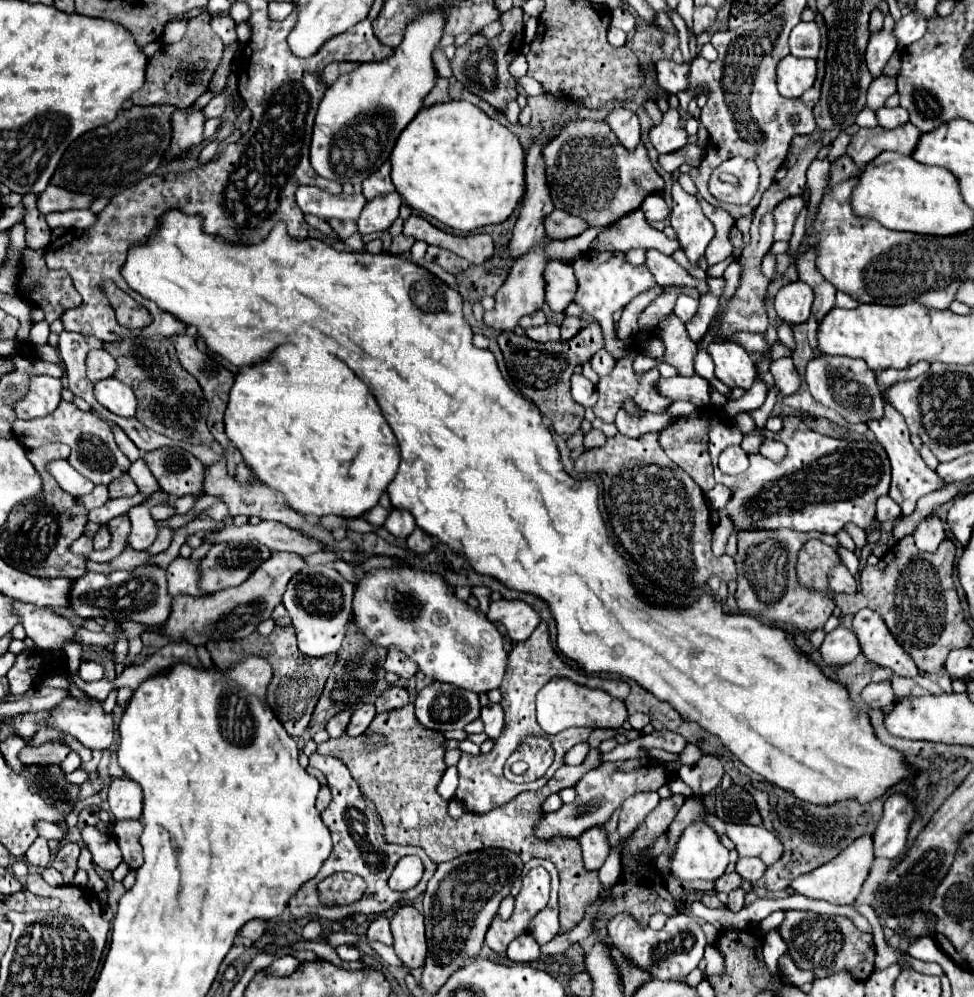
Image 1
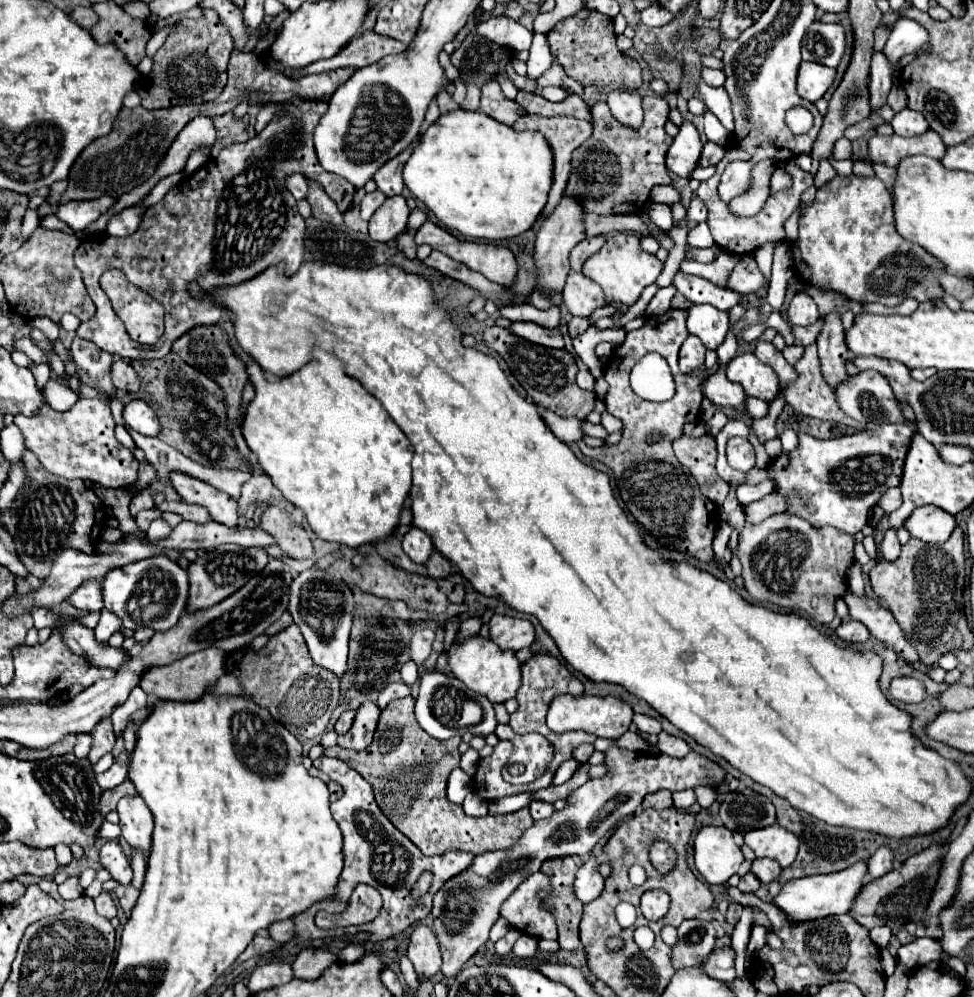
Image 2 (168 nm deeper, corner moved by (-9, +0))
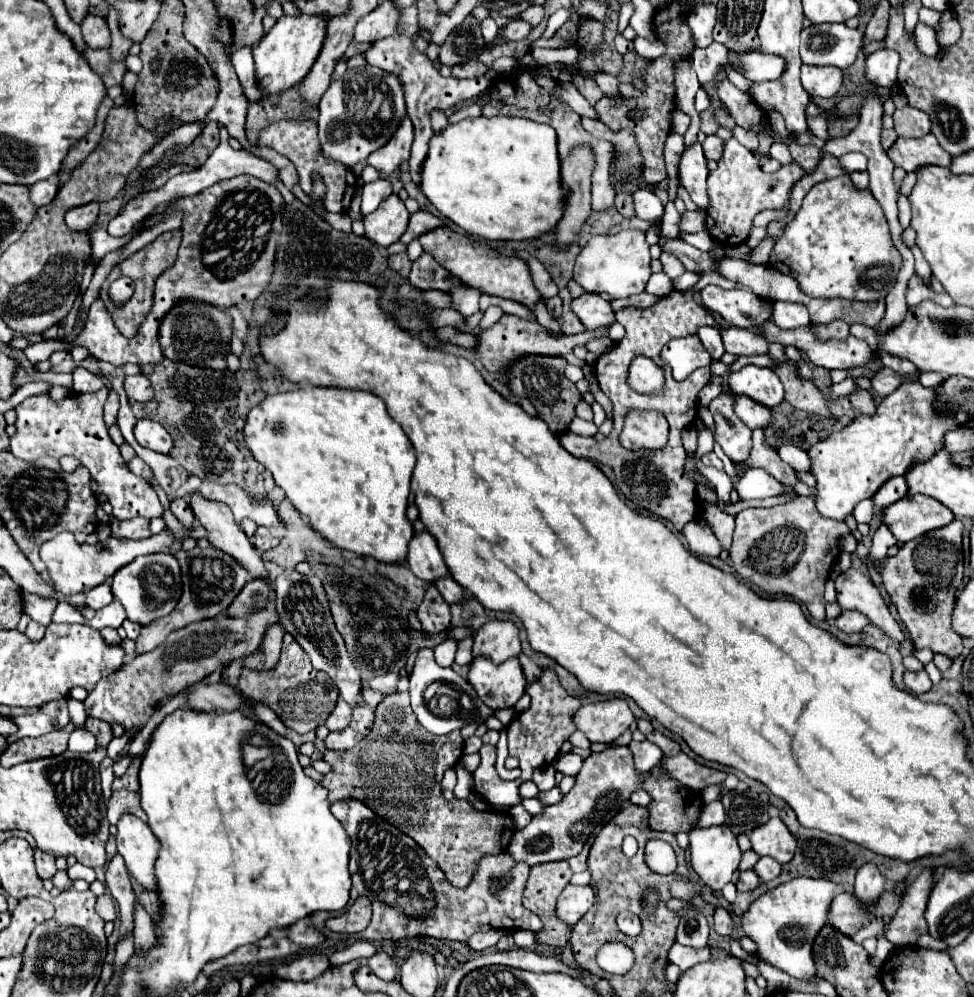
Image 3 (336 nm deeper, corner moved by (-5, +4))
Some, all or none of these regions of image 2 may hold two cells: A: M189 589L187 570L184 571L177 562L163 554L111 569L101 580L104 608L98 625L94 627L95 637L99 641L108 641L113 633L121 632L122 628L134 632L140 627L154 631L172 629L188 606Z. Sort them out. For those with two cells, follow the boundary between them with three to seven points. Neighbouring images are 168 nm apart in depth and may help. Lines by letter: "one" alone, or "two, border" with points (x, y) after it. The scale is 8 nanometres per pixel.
A: two, border (104, 608), (110, 611), (123, 627)

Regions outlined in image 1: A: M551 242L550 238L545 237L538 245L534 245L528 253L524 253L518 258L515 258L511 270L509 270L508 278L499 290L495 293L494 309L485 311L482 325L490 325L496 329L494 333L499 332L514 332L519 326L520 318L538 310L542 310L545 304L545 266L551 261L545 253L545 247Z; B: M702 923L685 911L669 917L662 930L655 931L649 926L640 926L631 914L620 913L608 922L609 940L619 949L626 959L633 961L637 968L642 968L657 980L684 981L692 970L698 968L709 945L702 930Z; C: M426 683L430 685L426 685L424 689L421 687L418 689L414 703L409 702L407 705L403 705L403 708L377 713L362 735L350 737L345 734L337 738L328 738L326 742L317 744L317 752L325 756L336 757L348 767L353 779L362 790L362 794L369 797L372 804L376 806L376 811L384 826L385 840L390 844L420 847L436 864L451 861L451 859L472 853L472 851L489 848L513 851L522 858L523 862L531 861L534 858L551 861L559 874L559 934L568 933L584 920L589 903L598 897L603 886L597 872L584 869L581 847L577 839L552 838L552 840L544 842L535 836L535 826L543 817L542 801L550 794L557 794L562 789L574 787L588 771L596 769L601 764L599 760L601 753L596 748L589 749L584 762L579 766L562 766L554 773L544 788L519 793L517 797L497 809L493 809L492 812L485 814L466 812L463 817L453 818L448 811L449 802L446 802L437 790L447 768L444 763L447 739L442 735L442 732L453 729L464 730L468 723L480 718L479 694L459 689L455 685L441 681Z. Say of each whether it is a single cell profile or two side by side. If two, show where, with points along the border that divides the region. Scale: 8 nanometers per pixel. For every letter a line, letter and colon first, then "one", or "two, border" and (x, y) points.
A: one
B: one
C: two, border (413, 703), (414, 717), (425, 728), (441, 732)

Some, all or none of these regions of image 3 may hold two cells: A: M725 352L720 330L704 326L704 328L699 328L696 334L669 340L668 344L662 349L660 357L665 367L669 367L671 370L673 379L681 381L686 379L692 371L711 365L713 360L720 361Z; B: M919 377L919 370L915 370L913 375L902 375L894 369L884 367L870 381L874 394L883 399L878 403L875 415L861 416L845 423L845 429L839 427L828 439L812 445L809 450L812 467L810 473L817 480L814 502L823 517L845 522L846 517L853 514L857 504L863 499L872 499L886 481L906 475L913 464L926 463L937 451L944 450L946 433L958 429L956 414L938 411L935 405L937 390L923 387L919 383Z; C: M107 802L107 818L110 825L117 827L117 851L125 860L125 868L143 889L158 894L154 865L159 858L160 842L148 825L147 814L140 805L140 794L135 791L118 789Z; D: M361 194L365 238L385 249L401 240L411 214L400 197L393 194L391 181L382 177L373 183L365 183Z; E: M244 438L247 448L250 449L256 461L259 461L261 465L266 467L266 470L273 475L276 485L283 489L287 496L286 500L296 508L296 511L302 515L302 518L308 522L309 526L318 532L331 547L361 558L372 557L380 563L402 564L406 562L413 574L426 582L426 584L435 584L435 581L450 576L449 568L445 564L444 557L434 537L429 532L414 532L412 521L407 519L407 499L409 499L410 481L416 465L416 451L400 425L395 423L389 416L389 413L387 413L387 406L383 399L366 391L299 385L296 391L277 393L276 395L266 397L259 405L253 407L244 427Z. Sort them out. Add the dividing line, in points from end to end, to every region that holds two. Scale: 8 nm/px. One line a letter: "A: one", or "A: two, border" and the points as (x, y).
A: two, border (696, 333), (702, 346), (714, 359)
B: two, border (917, 380), (912, 379), (902, 383), (882, 398)
C: two, border (147, 823), (127, 812), (116, 825)
D: two, border (392, 194), (374, 210), (363, 215)
E: two, border (416, 533), (407, 545), (406, 561)

